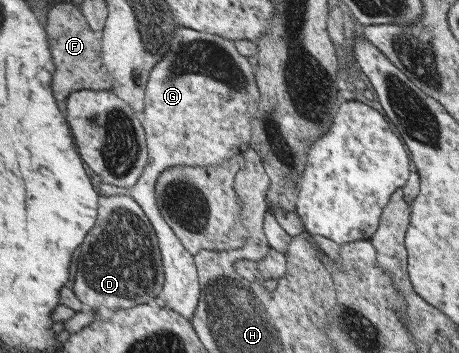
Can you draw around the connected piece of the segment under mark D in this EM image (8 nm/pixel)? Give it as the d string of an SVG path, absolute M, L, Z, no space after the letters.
M130 194L100 195L100 200L102 220L98 220L98 228L90 232L86 244L82 244L80 266L72 289L75 296L84 307L91 309L105 306L115 310L152 303L163 292L166 282L162 251L154 225Z

